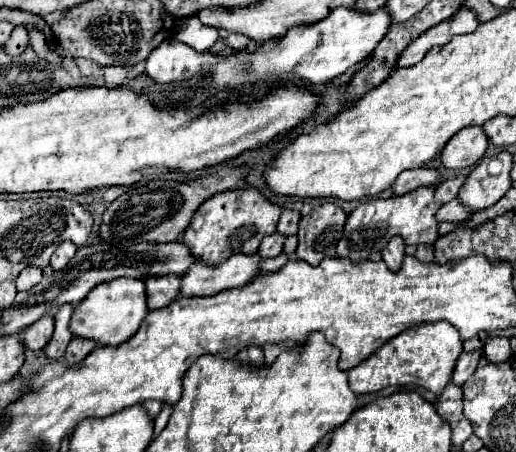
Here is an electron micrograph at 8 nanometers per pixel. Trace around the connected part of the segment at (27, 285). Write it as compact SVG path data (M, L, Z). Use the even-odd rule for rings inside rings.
M27 267L23 269L23 273L17 277L17 291L29 291L31 287L35 287L41 281L41 269L39 267Z

